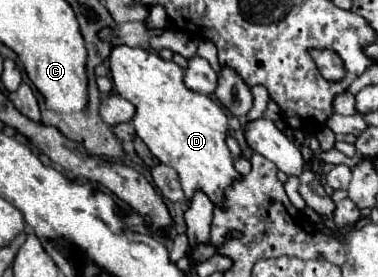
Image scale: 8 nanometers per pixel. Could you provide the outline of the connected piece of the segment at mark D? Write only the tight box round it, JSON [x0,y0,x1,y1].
[109,45,241,205]

